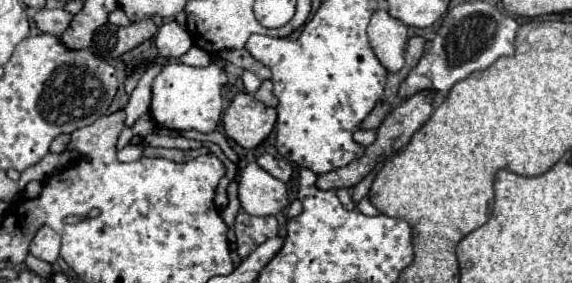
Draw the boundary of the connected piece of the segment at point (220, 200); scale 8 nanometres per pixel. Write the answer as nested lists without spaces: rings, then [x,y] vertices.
[[[223,177],[221,183],[219,183],[219,187],[217,187],[217,197],[215,197],[215,203],[217,203],[219,209],[225,209],[227,203],[229,203],[229,199],[227,199],[227,187],[229,187],[229,179]]]

